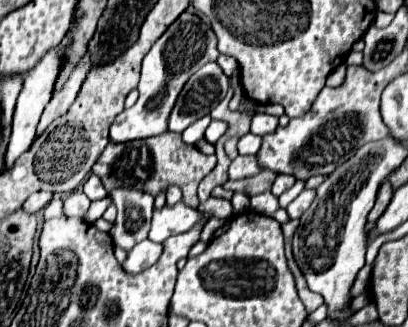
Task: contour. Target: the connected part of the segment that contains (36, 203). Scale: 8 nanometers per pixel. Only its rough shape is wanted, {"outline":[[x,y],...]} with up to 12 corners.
{"outline":[[37,192],[23,204],[27,214],[45,208],[51,192]]}

